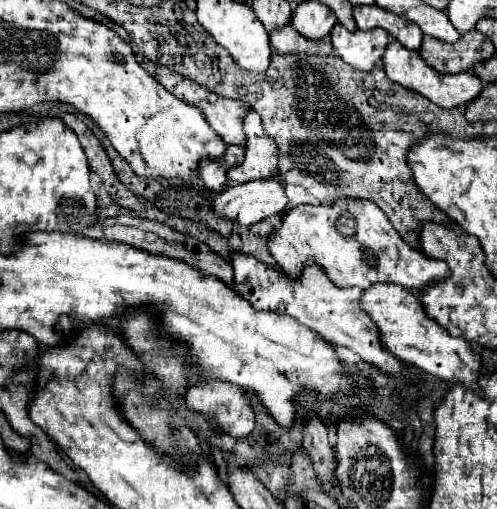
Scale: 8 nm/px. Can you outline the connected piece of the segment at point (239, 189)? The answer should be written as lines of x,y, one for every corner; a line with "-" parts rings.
276,178
230,186
230,190
218,194
210,204
220,218
242,226
252,226
272,214
280,214
286,206
288,198

